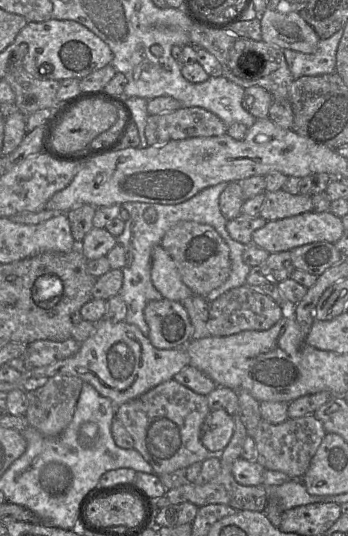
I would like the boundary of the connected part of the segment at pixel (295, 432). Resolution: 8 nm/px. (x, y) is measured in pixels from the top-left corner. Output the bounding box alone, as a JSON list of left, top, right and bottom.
[252,414,326,479]

